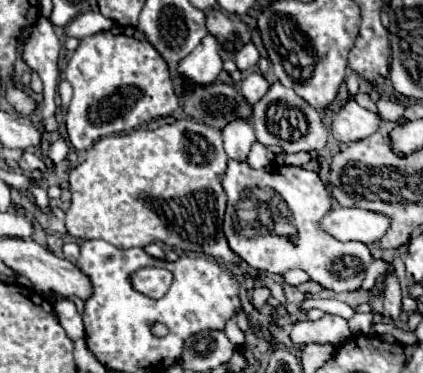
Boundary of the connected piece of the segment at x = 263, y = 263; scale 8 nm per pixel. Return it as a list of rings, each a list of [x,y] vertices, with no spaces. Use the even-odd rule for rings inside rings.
[[[229,160],[223,188],[227,192],[227,212],[223,230],[227,242],[235,254],[241,256],[251,268],[265,270],[271,274],[283,274],[291,268],[305,270],[311,280],[319,282],[323,288],[333,292],[349,292],[361,288],[365,272],[373,262],[373,256],[363,242],[339,242],[327,236],[319,228],[319,220],[331,210],[331,194],[317,172],[295,168],[295,166],[265,166],[261,170],[249,168],[247,162]],[[251,190],[273,190],[281,202],[271,204],[271,200],[251,200]],[[247,202],[257,202],[257,206],[247,206]],[[257,208],[269,214],[257,220]]]

